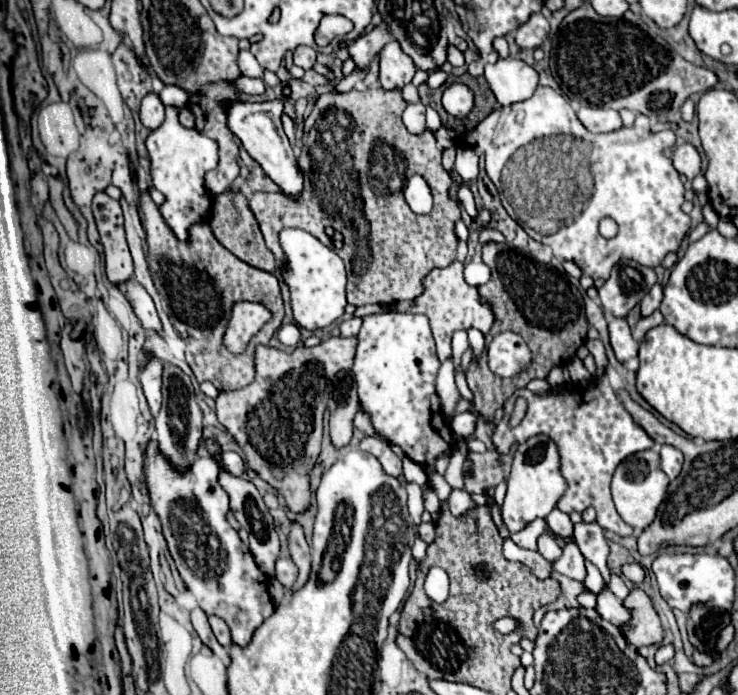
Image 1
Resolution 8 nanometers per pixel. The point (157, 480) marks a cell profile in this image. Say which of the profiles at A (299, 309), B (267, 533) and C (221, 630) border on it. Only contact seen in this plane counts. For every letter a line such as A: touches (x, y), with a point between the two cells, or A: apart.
A: apart
B: touches (255, 562)
C: touches (225, 622)

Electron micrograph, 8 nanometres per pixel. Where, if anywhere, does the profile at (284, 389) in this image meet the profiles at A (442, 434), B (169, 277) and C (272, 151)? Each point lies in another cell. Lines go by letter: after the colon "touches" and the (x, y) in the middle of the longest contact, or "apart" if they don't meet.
A: touches (355, 352)
B: touches (253, 366)
C: apart

